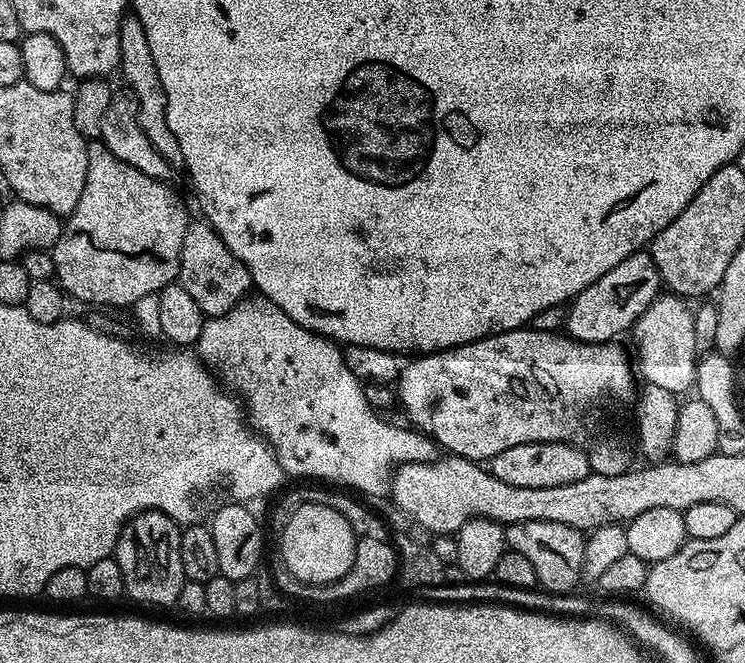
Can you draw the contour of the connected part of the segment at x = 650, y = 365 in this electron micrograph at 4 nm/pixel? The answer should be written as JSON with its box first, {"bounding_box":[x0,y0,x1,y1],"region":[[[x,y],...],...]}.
{"bounding_box":[630,294,698,394],"region":[[[661,294],[630,329],[630,337],[632,336],[633,342],[636,343],[634,360],[638,365],[639,375],[641,372],[647,383],[662,386],[662,390],[677,394],[683,394],[687,388],[689,391],[693,387],[698,361],[694,340],[694,312],[684,304],[687,303],[675,294]]]}

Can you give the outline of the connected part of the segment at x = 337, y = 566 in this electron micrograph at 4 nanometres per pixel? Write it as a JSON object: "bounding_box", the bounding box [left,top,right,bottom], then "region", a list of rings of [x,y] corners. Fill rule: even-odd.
{"bounding_box":[279,503,356,584],"region":[[[309,503],[296,507],[290,520],[283,524],[279,535],[281,535],[280,556],[284,559],[283,567],[295,580],[301,580],[307,584],[332,584],[352,569],[354,554],[356,553],[356,534],[346,518],[338,510],[331,509],[330,506]]]}

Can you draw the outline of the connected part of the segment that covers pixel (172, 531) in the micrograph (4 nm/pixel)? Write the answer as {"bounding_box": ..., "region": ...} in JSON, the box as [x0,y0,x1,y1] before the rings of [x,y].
{"bounding_box":[114,512,186,605],"region":[[[139,512],[131,528],[121,532],[114,553],[122,566],[125,593],[140,604],[175,605],[186,582],[180,557],[181,525],[161,512]]]}

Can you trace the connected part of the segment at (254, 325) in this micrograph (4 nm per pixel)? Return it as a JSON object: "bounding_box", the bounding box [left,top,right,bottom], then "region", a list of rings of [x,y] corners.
{"bounding_box":[194,298,438,497],"region":[[[245,298],[241,300],[240,303],[235,304],[234,307],[232,307],[232,309],[229,310],[229,312],[227,312],[226,314],[222,314],[221,316],[213,316],[211,318],[205,319],[204,325],[202,326],[202,334],[200,335],[199,340],[196,341],[194,348],[195,351],[198,353],[204,367],[207,368],[208,371],[211,372],[212,375],[220,381],[221,385],[223,385],[225,389],[231,390],[242,401],[243,407],[246,409],[246,419],[248,423],[251,424],[253,429],[259,432],[260,435],[268,441],[268,445],[270,445],[270,447],[274,450],[274,454],[278,458],[278,462],[281,464],[282,467],[284,467],[284,471],[289,477],[313,476],[313,478],[316,480],[337,480],[338,483],[345,484],[345,486],[343,486],[345,489],[354,490],[352,488],[357,488],[358,491],[365,492],[365,494],[368,496],[387,497],[390,492],[389,477],[391,477],[394,471],[394,466],[399,466],[402,464],[428,464],[432,460],[437,459],[438,445],[436,441],[432,439],[431,436],[424,435],[423,432],[417,430],[415,427],[412,426],[403,426],[404,428],[399,428],[399,426],[396,424],[387,424],[387,422],[383,420],[383,418],[385,417],[381,415],[381,413],[377,411],[377,409],[372,408],[370,402],[367,401],[366,394],[364,393],[364,384],[354,374],[350,374],[350,366],[346,366],[346,362],[344,361],[344,354],[339,343],[329,340],[326,336],[320,336],[316,332],[312,332],[311,330],[309,330],[309,328],[303,328],[301,324],[299,324],[298,322],[294,322],[287,314],[285,314],[281,308],[277,308],[260,298],[255,298],[256,300],[252,299],[253,298]]]}

